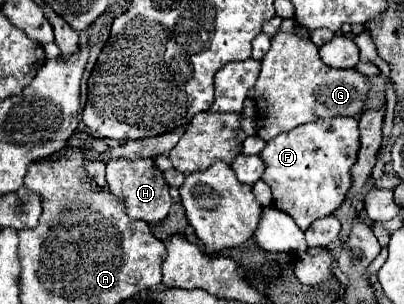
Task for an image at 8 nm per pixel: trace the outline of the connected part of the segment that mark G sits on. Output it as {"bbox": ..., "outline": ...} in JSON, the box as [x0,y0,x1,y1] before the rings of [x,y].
{"bbox":[255,28,371,140],"outline":[[[295,28],[295,32],[289,34],[275,34],[271,40],[271,48],[269,52],[263,56],[263,66],[259,72],[259,78],[255,82],[255,104],[257,104],[257,136],[263,140],[273,140],[277,134],[291,130],[299,124],[307,124],[307,122],[315,122],[321,118],[333,118],[333,116],[359,116],[367,94],[371,90],[367,78],[363,74],[359,74],[357,70],[335,70],[329,68],[321,62],[319,54],[317,54],[317,46],[311,40],[299,38],[299,32],[305,28]]]}

